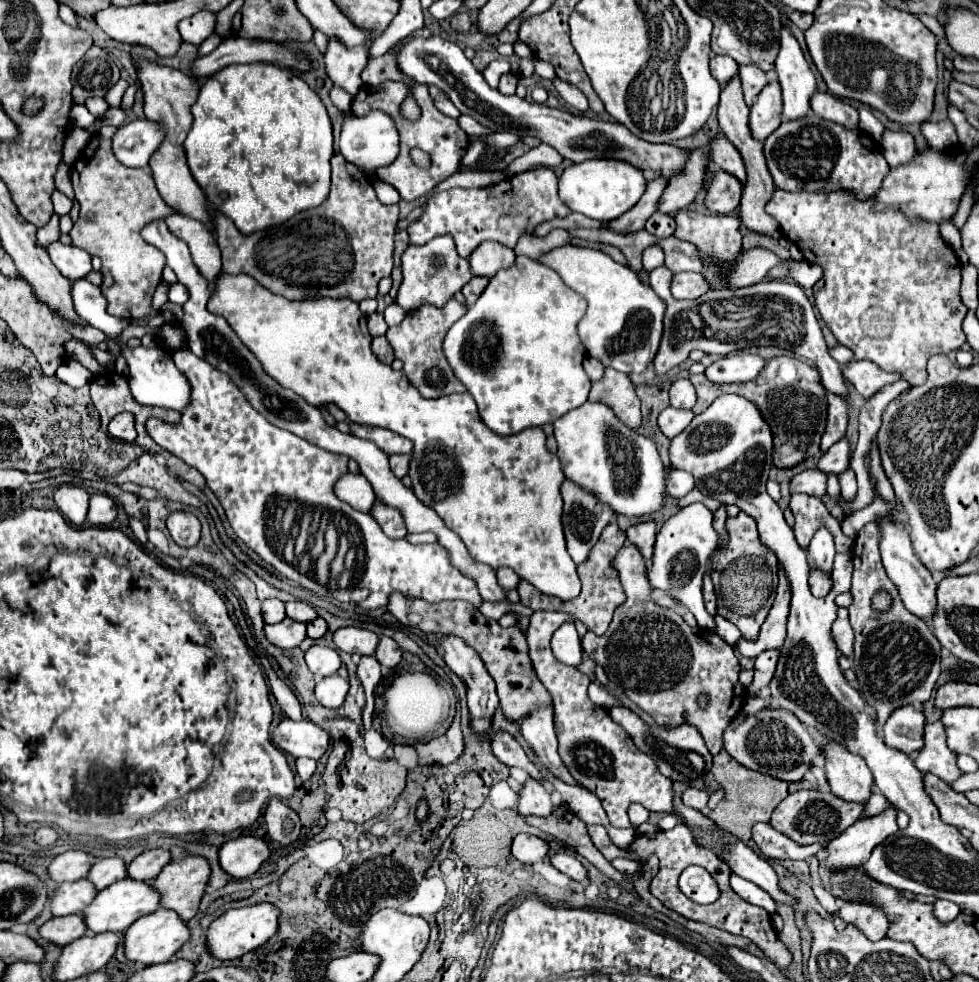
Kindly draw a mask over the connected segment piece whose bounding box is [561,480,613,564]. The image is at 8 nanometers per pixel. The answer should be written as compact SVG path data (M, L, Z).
M569 480L563 482L561 494L565 502L563 528L567 550L575 564L583 564L589 558L593 544L597 544L603 528L613 520L613 510Z

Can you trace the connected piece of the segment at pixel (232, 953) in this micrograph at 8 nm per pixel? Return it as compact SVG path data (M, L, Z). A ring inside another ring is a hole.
M269 902L253 904L253 906L247 906L247 908L227 910L223 916L219 916L209 926L207 946L209 946L209 950L215 958L235 960L237 956L243 956L245 952L251 952L251 950L257 950L259 946L263 946L273 936L273 932L277 932L279 916L281 916L281 912L277 912L277 906L273 906Z

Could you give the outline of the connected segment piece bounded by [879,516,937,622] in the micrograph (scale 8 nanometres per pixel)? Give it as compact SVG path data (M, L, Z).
M885 516L885 518L879 518L879 524L881 524L881 542L879 542L879 548L881 548L883 566L885 566L887 574L889 574L889 578L895 582L905 608L909 612L913 612L917 618L923 618L923 620L929 622L933 618L933 612L937 612L937 598L935 598L937 580L921 564L921 560L915 556L911 540L909 540L909 534L907 534L907 526L903 522L895 524L895 522L891 522Z

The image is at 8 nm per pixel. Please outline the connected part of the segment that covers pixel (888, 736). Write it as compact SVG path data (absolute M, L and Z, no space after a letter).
M897 708L883 728L883 740L891 748L897 748L907 756L913 756L925 744L925 724L925 716L917 708Z

